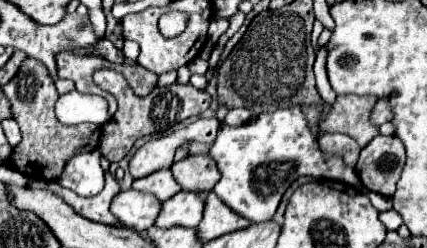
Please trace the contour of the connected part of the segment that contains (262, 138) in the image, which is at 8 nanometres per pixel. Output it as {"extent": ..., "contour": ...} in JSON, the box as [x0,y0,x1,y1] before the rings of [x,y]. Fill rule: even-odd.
{"extent":[208,106,360,222],"contour":[[[298,106],[262,114],[256,122],[244,124],[240,128],[228,128],[222,124],[218,138],[208,154],[222,174],[214,186],[216,196],[250,222],[272,220],[282,194],[300,174],[314,174],[314,178],[338,180],[350,186],[360,184],[358,176],[354,176],[354,168],[348,168],[342,158],[326,156],[320,152],[318,142],[310,134],[308,122]]]}

